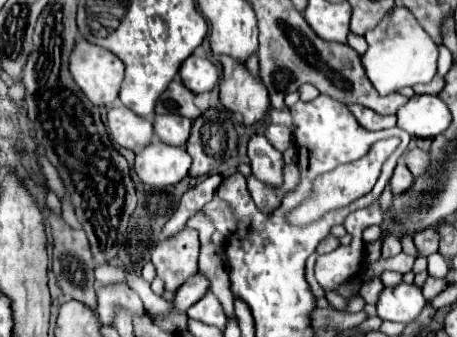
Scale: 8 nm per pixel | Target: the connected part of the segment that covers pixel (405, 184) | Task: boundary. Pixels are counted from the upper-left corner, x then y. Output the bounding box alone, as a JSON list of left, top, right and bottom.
[390,159,414,195]

